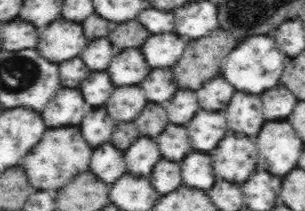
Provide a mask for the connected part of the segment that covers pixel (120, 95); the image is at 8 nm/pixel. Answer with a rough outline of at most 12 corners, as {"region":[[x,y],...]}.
{"region":[[117,87],[105,103],[115,121],[139,117],[147,97],[139,87]]}

